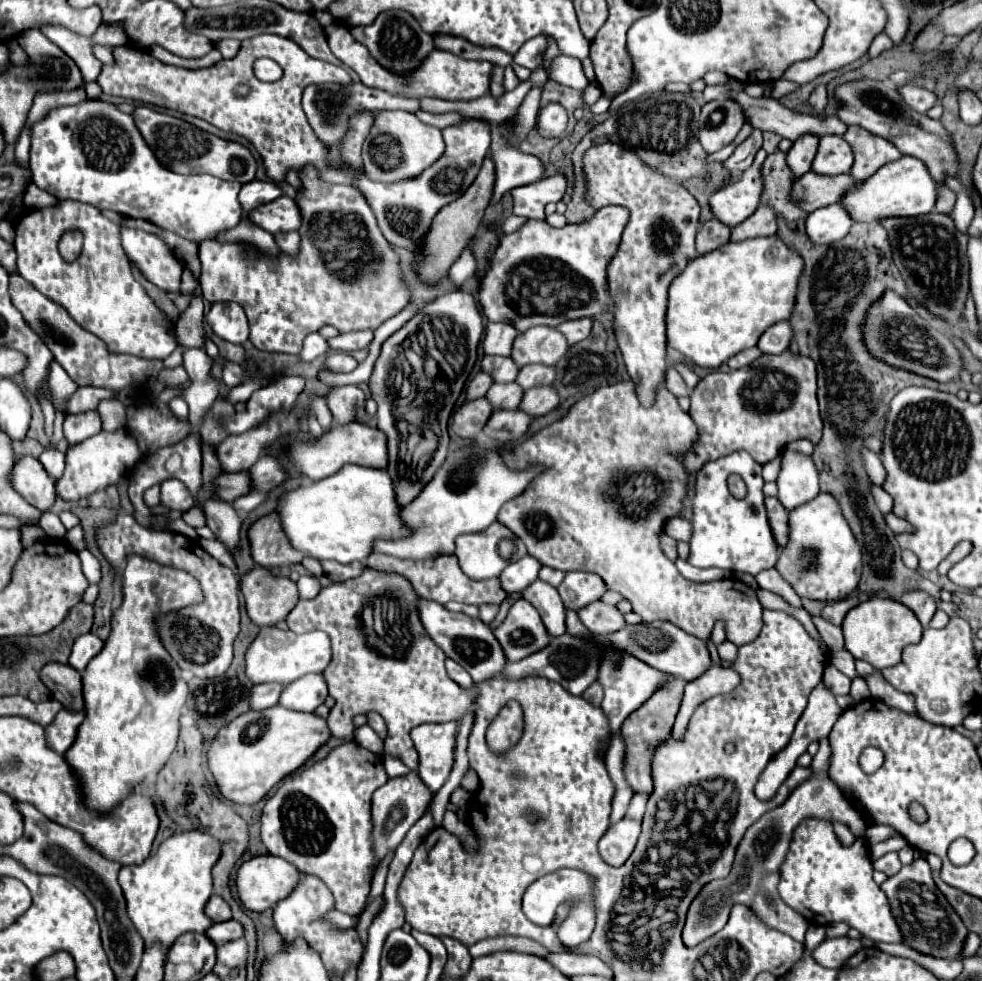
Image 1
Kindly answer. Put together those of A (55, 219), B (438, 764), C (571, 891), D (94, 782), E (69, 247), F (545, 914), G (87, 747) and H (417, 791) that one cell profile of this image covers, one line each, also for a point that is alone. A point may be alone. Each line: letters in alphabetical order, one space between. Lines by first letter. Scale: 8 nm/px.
A
B
C F
D G
E
H

